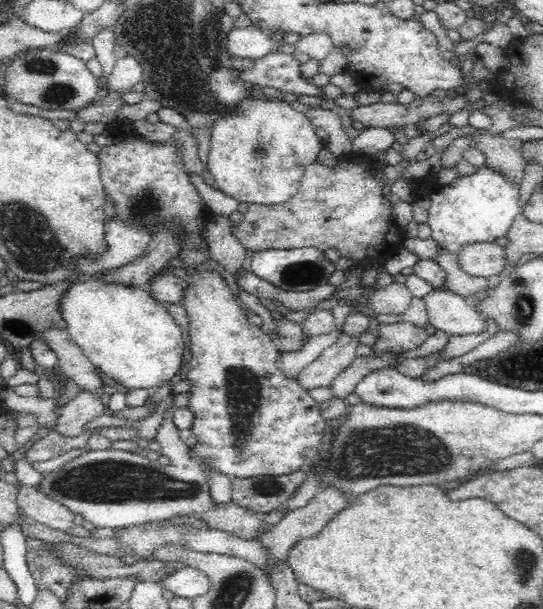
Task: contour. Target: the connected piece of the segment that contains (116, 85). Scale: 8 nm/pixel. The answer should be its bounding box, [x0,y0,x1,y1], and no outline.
[103,54,143,94]

